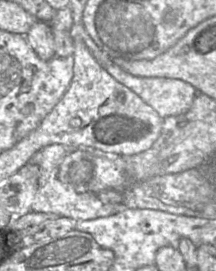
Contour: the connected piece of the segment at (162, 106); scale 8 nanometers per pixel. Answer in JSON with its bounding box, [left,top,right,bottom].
[71,23,198,118]

